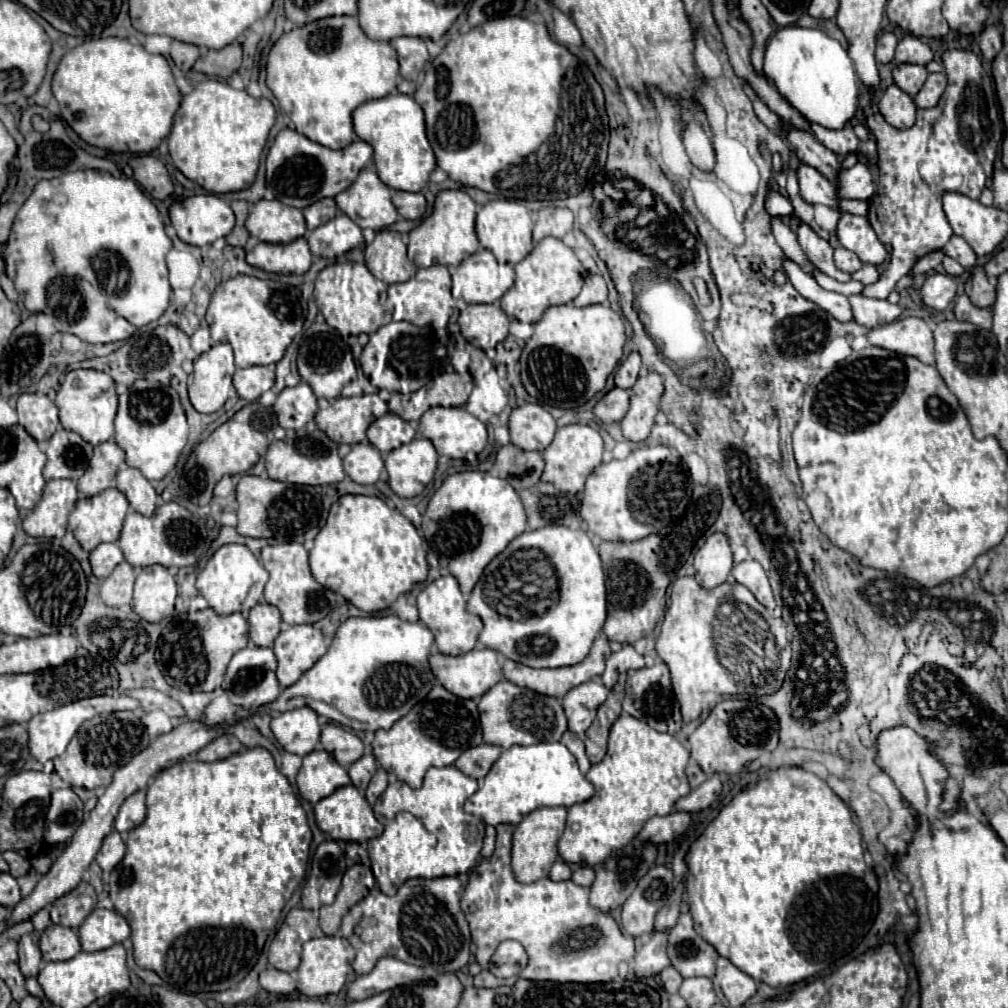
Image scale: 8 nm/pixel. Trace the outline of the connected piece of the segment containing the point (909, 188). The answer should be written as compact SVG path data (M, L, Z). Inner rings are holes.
M950 49L942 53L944 73L948 77L948 87L932 109L918 109L916 123L910 129L894 129L884 121L880 113L872 113L866 121L870 133L878 143L878 191L870 201L868 219L878 235L878 239L890 247L890 263L880 273L880 279L874 285L866 285L862 295L874 299L886 299L894 289L896 281L910 273L912 265L930 251L938 251L952 237L952 227L946 221L942 211L942 195L946 191L956 191L966 197L980 197L986 181L992 175L992 165L1002 143L1002 119L996 105L992 79L984 73L982 63L976 53L966 49Z

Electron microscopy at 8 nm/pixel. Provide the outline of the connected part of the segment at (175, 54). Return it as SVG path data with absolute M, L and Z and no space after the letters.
M172 41L170 57L186 73L186 71L192 69L196 59L200 57L200 49L196 45L188 45L188 43L182 43L182 41Z

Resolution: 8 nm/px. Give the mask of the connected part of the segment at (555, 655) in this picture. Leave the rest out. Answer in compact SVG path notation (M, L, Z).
M546 525L546 527L536 529L536 531L524 531L522 535L512 539L510 545L486 565L482 577L478 579L474 591L472 591L470 599L468 599L466 609L482 619L484 629L482 629L478 639L488 649L494 649L494 651L506 655L508 659L512 659L516 663L522 663L522 665L528 665L528 667L568 667L568 665L576 665L576 663L586 659L586 655L590 653L590 647L592 647L596 635L600 633L600 629L602 629L602 625L606 621L606 575L604 575L604 569L602 569L602 561L600 561L598 549L592 545L590 537L582 529L572 531L572 529L564 527L564 525Z

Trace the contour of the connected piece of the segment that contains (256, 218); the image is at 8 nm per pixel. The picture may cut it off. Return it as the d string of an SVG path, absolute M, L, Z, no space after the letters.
M278 199L258 201L248 219L246 229L252 237L266 243L290 243L306 233L306 221L300 209L282 205Z

